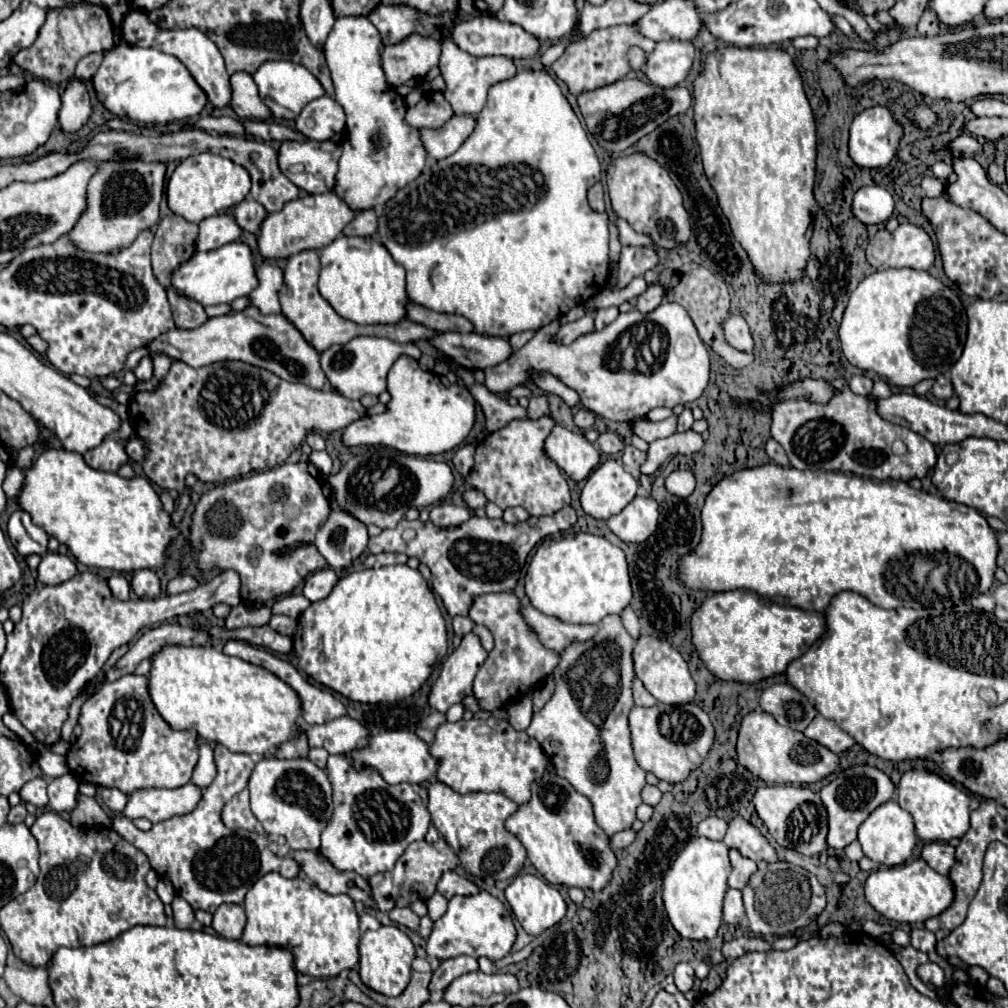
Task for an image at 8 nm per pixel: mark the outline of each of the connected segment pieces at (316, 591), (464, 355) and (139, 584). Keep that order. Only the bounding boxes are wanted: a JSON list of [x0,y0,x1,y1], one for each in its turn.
[[304,569,338,601],[430,333,512,369],[130,569,160,599]]

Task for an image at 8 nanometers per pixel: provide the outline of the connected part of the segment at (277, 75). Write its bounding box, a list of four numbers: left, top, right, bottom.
[254,61,326,119]

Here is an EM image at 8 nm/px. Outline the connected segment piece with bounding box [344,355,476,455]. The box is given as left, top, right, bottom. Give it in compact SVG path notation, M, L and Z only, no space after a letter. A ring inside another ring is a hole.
M402 355L388 373L390 401L380 415L366 415L344 429L346 445L384 445L408 455L438 455L458 447L474 427L476 401L458 383L444 387L440 377L422 371L418 361Z

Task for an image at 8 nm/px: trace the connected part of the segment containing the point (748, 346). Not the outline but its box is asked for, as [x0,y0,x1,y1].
[724,315,754,353]

